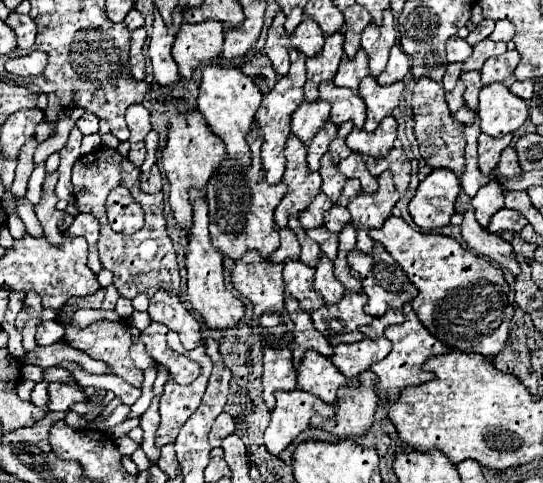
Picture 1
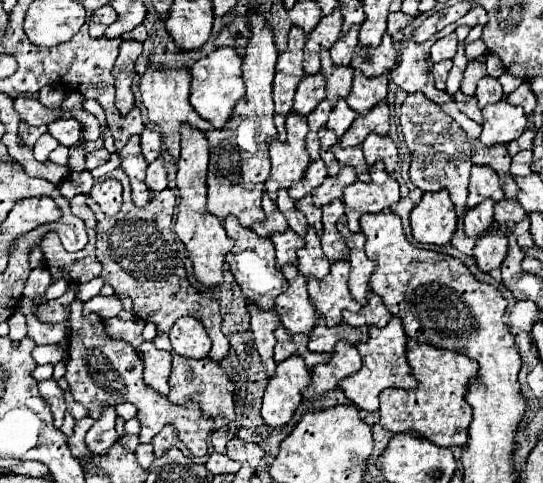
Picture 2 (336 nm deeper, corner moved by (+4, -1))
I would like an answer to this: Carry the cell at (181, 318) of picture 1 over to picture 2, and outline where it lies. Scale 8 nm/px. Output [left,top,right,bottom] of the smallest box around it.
[170,317,210,359]

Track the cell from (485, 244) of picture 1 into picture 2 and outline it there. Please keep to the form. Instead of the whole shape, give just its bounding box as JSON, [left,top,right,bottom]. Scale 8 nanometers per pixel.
[400,93,472,209]

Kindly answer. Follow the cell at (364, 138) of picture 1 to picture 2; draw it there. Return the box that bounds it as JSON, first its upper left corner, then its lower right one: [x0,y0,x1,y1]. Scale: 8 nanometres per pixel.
[340,101,390,147]

